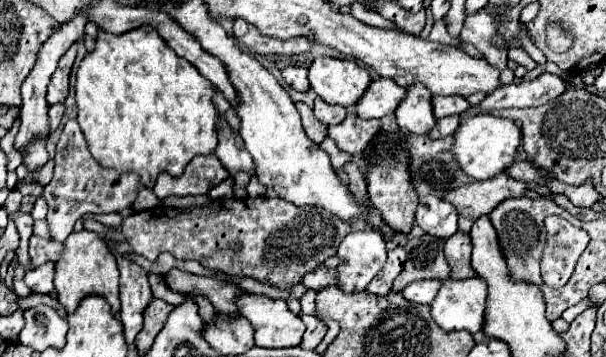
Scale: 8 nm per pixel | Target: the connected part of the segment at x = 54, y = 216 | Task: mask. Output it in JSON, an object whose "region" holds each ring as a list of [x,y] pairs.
{"region":[[[69,119],[57,143],[55,175],[51,183],[43,187],[43,197],[49,205],[47,223],[51,229],[51,237],[63,243],[73,231],[75,221],[81,219],[85,213],[113,213],[133,207],[139,195],[139,187],[141,187],[141,179],[135,171],[119,173],[111,167],[103,167],[101,163],[97,163],[87,149],[79,123],[75,119]]]}

